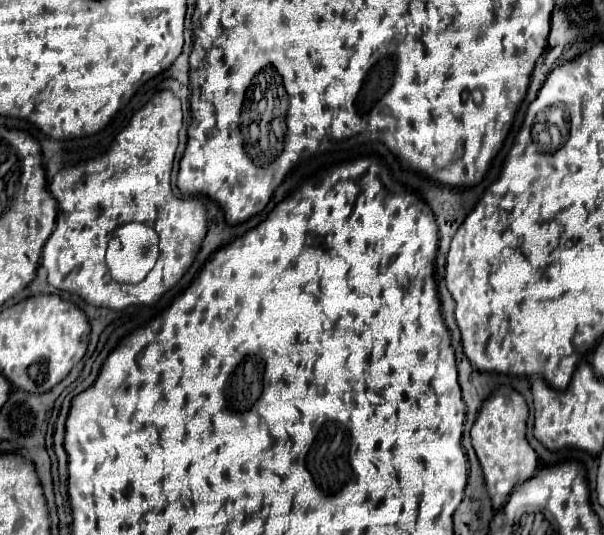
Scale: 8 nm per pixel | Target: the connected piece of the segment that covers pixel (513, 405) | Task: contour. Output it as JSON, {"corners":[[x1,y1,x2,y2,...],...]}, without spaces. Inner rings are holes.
{"corners":[[500,386,494,394,490,394,490,398,486,398,472,426,472,446,482,466,486,490,492,498,494,510,498,510,506,502,514,486,532,478,538,468,538,456,526,440,526,420,528,406,522,394,510,386]]}

